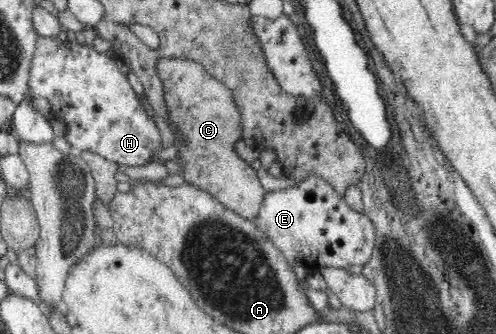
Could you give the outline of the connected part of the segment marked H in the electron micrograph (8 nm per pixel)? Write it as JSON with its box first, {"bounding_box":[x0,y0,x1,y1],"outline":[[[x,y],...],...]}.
{"bounding_box":[29,37,162,168],"outline":[[[38,37],[30,68],[29,93],[35,98],[46,98],[51,103],[51,117],[61,118],[65,122],[65,138],[73,153],[90,150],[128,168],[147,164],[153,158],[153,154],[162,149],[161,132],[141,107],[139,96],[126,76],[118,70],[116,60],[109,58],[105,53],[95,51],[93,45],[77,43],[71,37],[59,44],[56,37]]]}

